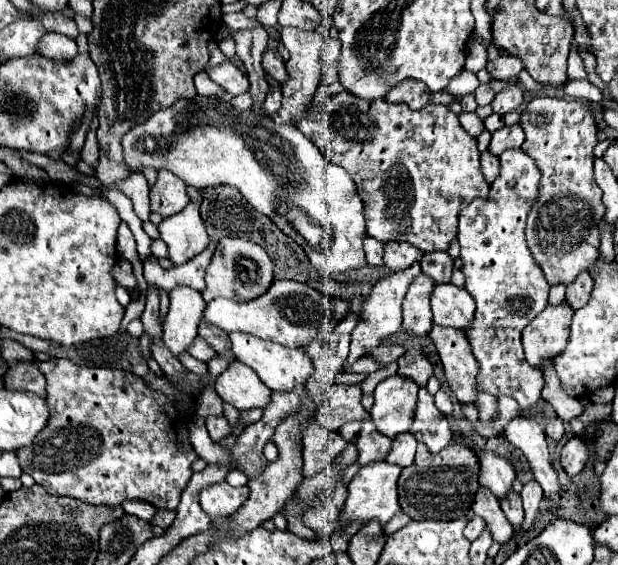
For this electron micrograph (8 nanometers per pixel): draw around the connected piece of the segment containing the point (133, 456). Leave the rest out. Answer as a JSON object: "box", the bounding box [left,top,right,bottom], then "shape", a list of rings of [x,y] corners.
{"box":[16,359,198,511],"shape":[[[48,359],[38,363],[40,373],[46,377],[46,403],[50,407],[50,419],[44,427],[44,431],[40,431],[40,435],[36,435],[36,439],[32,441],[32,445],[22,447],[16,451],[18,463],[22,467],[24,473],[32,475],[34,481],[38,485],[42,485],[50,495],[68,495],[86,503],[94,503],[94,505],[120,505],[124,499],[142,499],[148,501],[152,505],[156,505],[156,509],[170,509],[174,511],[180,503],[180,493],[184,491],[184,487],[188,485],[190,477],[192,477],[192,469],[190,465],[198,459],[190,439],[188,439],[188,421],[182,419],[182,413],[178,411],[178,403],[176,399],[172,399],[172,395],[164,395],[162,391],[156,391],[150,387],[150,383],[144,383],[144,379],[122,371],[122,369],[106,369],[106,367],[80,367],[68,359]]]}

